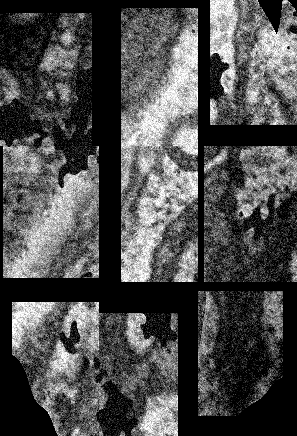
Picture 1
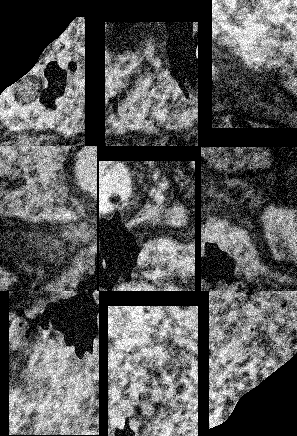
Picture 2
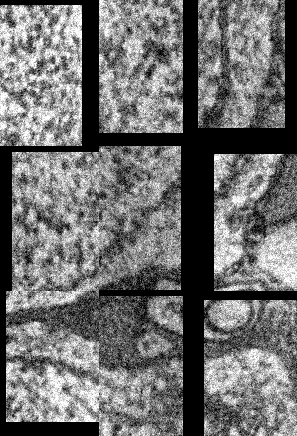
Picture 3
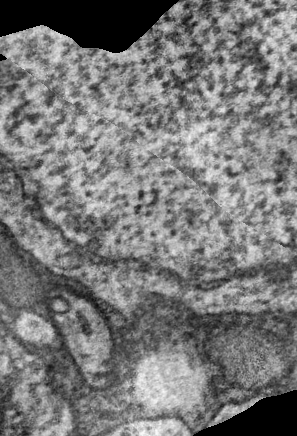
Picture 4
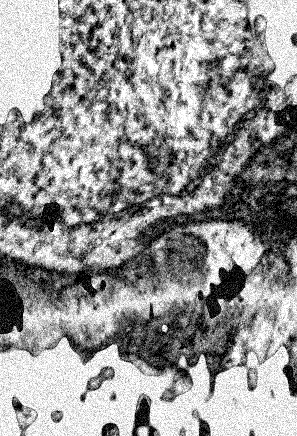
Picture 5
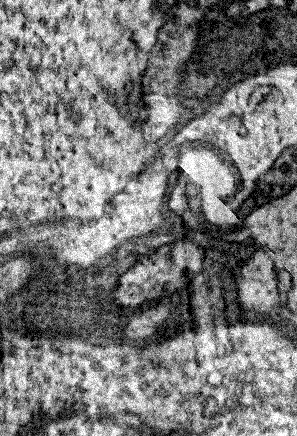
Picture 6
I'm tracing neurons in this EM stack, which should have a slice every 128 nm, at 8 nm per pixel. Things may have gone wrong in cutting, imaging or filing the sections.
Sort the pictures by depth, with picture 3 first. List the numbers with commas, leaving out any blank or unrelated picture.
3, 4, 5, 6, 2, 1

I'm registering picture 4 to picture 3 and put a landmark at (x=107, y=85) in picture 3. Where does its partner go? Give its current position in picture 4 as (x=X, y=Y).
(x=206, y=179)

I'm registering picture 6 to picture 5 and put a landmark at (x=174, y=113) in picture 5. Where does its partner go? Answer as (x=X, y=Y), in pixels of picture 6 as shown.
(x=115, y=48)

